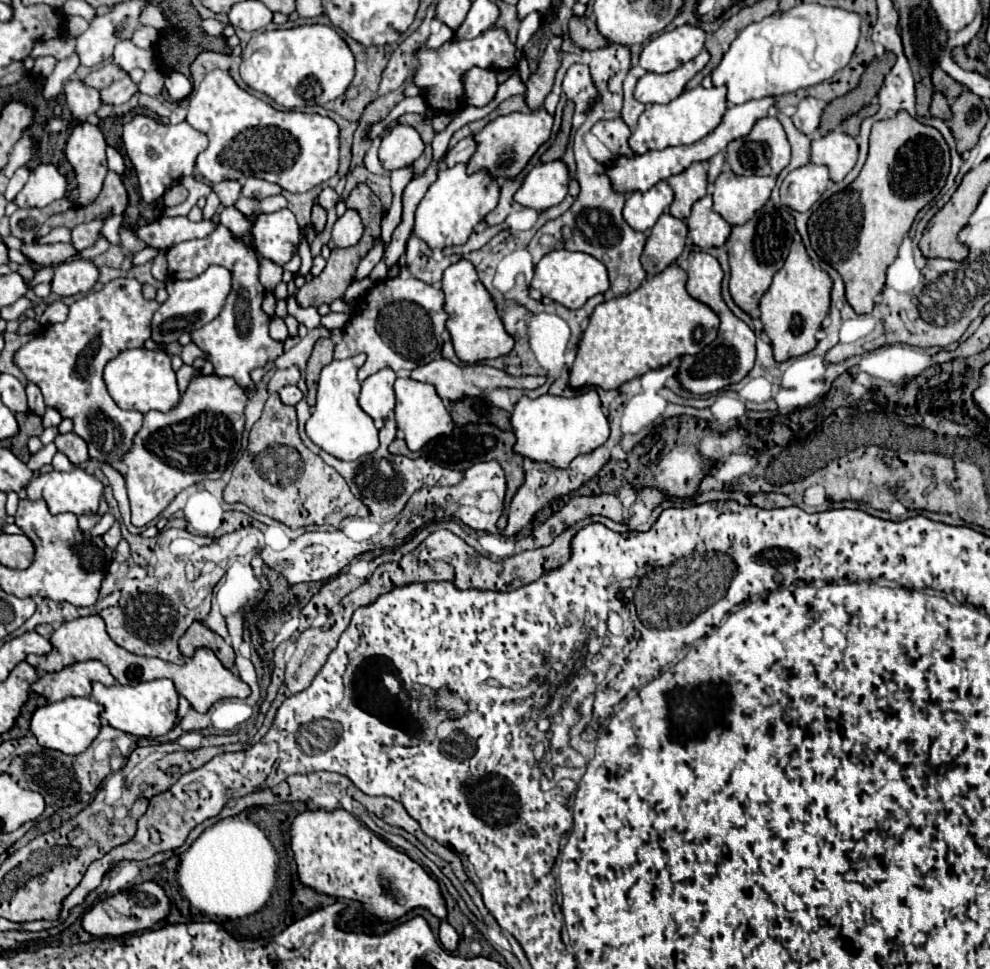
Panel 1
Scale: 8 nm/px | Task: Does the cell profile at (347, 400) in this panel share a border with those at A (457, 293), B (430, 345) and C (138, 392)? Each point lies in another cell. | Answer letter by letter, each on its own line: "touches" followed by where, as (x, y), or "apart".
A: apart
B: touches (360, 367)
C: apart

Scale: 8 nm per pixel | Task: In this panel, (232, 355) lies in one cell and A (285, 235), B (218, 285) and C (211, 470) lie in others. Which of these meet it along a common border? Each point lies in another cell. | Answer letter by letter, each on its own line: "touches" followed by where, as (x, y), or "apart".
A: touches (255, 250)
B: touches (224, 299)
C: touches (234, 380)

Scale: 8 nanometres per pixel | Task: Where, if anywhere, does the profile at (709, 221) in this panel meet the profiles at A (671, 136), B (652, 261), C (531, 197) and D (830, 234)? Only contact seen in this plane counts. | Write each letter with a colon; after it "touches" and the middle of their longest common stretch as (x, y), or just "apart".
A: apart
B: touches (687, 229)
C: apart
D: apart

